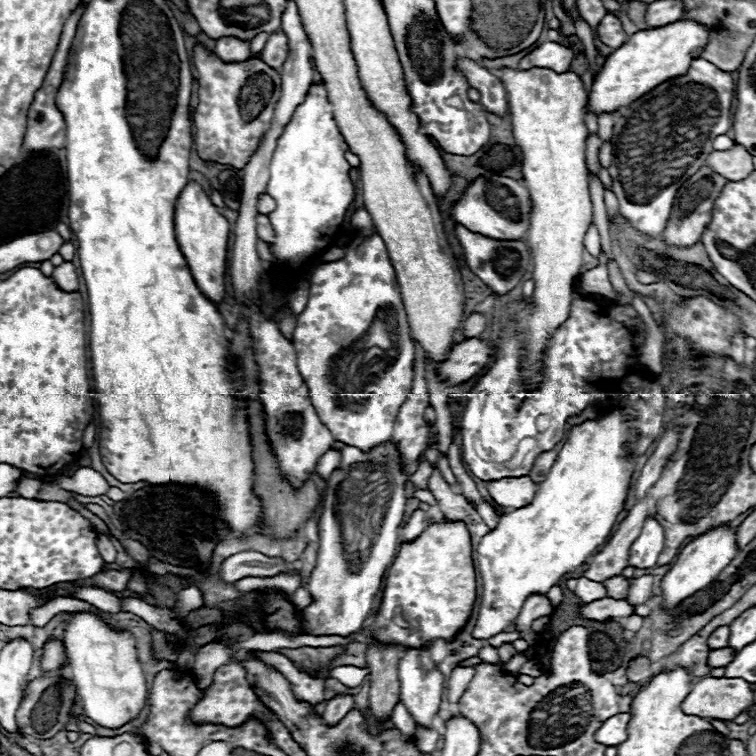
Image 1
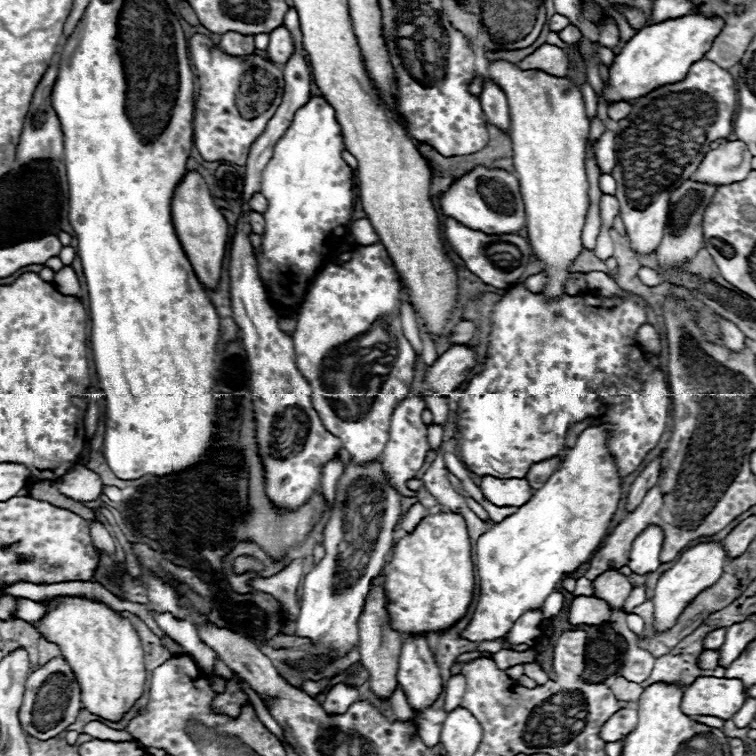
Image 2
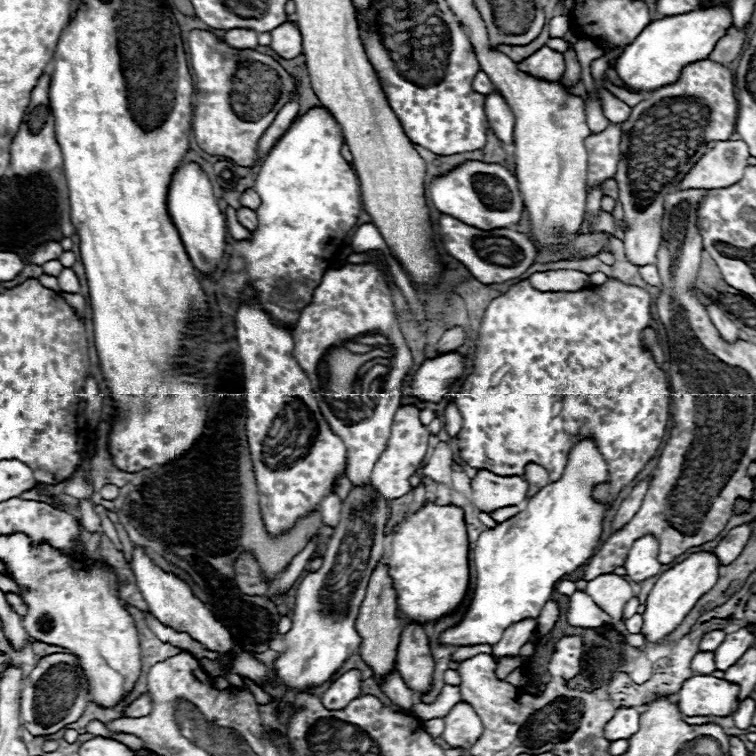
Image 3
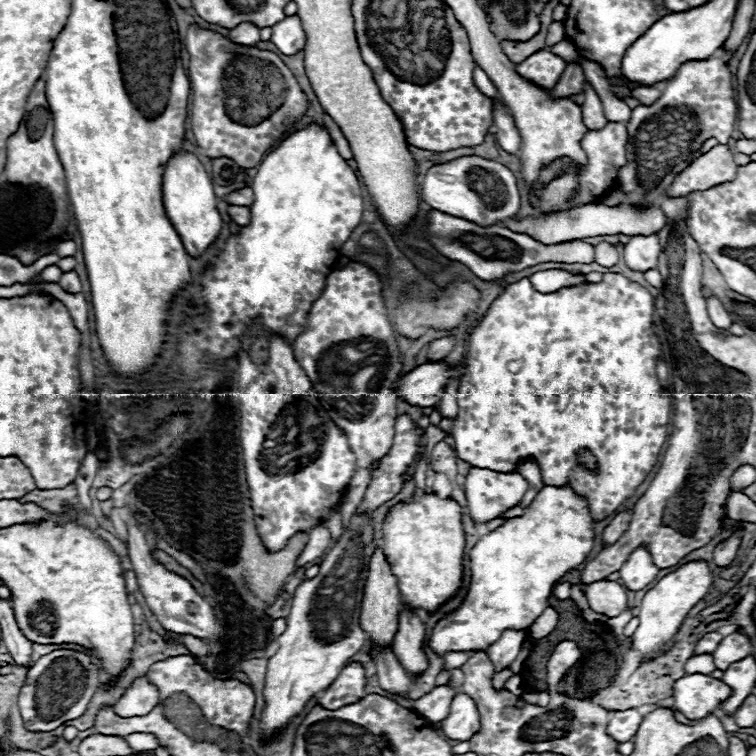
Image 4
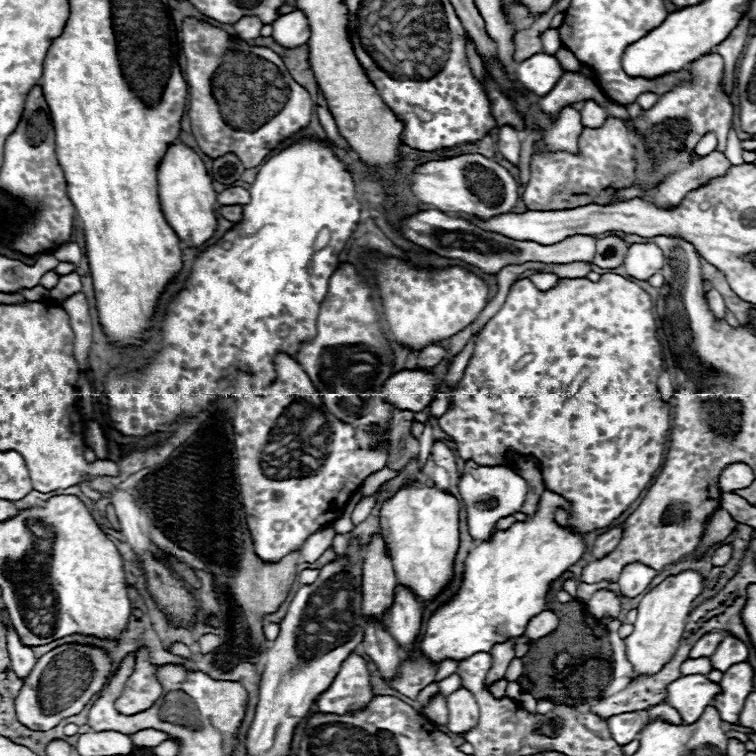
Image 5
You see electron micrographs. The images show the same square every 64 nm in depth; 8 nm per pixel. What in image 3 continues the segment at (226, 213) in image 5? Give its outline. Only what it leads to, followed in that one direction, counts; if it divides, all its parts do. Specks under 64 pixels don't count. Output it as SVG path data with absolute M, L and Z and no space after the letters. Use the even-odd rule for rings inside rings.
M240 208L240 210L238 210L238 222L240 222L244 228L248 228L248 230L256 230L256 228L258 228L258 216L256 216L256 212L250 210L250 208Z

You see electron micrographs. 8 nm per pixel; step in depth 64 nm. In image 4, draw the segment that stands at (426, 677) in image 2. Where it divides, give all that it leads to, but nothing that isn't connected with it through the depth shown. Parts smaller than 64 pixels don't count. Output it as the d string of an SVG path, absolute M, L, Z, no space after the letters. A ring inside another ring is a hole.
M406 606L400 610L400 624L394 636L394 654L410 676L422 674L428 668L426 628L418 614Z

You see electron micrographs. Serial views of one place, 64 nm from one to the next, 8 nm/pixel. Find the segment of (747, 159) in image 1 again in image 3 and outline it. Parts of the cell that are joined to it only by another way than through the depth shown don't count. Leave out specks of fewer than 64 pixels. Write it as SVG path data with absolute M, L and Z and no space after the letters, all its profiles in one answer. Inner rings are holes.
M742 140L717 141L714 148L694 164L678 188L724 188L736 184L748 166L750 152Z

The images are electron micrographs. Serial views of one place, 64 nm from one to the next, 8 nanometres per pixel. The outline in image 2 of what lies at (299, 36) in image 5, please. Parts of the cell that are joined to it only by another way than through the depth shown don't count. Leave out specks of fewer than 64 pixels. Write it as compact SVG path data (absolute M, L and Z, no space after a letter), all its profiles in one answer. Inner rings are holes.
M284 26L276 28L276 32L270 32L270 44L266 48L268 60L272 60L274 64L284 64L292 56L292 50L290 32Z

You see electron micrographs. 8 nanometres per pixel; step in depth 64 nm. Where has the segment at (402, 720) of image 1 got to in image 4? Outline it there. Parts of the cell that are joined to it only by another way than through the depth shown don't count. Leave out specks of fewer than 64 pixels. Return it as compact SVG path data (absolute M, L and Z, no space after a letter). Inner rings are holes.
M386 650L382 656L374 658L376 668L378 668L378 682L380 686L390 692L390 694L398 694L402 698L408 698L408 690L410 690L410 678L404 672L404 668L400 666L398 658L394 656L392 650Z

